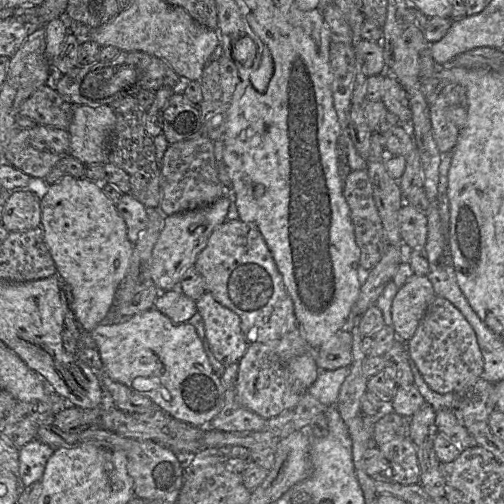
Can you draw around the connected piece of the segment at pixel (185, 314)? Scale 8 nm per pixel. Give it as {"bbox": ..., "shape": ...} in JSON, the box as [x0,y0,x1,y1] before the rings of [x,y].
{"bbox":[154,289,197,323],"shape":[[[179,289],[160,292],[154,308],[174,323],[187,323],[197,312],[196,302]]]}

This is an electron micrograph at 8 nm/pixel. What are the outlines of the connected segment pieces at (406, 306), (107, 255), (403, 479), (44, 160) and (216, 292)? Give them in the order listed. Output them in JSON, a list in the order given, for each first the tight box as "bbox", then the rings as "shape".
[{"bbox":[391,274,435,342],"shape":[[[414,274],[398,289],[391,307],[392,326],[398,339],[407,342],[414,336],[435,296],[433,285],[427,275]]]},{"bbox":[41,176,134,332],"shape":[[[63,176],[48,186],[41,199],[41,226],[45,242],[62,282],[68,307],[83,330],[91,332],[106,317],[111,309],[115,294],[130,266],[134,244],[127,236],[127,225],[113,201],[105,194],[102,183],[86,177]]]},{"bbox":[377,436,420,485],"shape":[[[410,436],[396,437],[377,447],[386,459],[386,471],[382,476],[404,485],[420,482],[417,450]]]},{"bbox":[2,123,71,179],"shape":[[[15,123],[10,130],[10,141],[2,161],[22,170],[33,179],[44,179],[54,165],[67,156],[71,156],[71,141],[68,130],[40,124],[26,128]]]},{"bbox":[194,219,297,345],"shape":[[[227,219],[217,226],[194,267],[204,279],[206,292],[239,316],[248,345],[280,339],[297,328],[293,301],[255,224]]]}]

